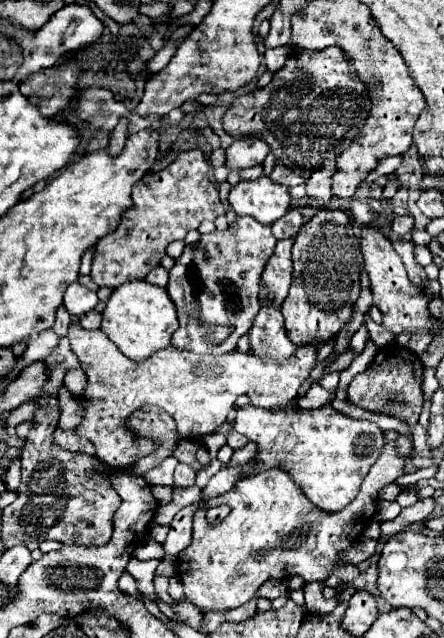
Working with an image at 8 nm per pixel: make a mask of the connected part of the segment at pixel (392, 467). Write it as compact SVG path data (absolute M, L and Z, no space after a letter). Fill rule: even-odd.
M388 442L384 446L380 458L376 460L376 464L370 468L366 480L362 482L360 494L346 506L346 510L340 510L340 512L324 512L318 506L314 506L304 496L302 488L292 480L292 476L282 468L270 468L270 470L264 470L256 476L242 478L240 482L236 482L236 486L230 492L206 500L204 506L200 506L194 512L194 516L192 516L194 518L192 544L178 554L178 576L184 584L184 592L190 596L192 594L202 596L202 602L196 598L194 604L198 604L202 610L206 608L206 612L210 612L210 610L226 612L226 610L232 610L232 608L246 604L250 598L256 596L258 588L272 578L284 580L288 576L298 574L306 582L322 580L328 576L338 576L342 582L348 582L348 584L354 582L358 576L362 576L362 570L356 564L342 562L340 552L344 552L348 546L352 546L352 542L364 532L364 528L372 520L374 512L378 510L380 490L384 486L396 482L404 474L406 460L408 460L406 456L398 454L396 444ZM220 504L228 504L232 508L232 512L218 526L210 526L206 520L206 512L212 506L220 506Z

